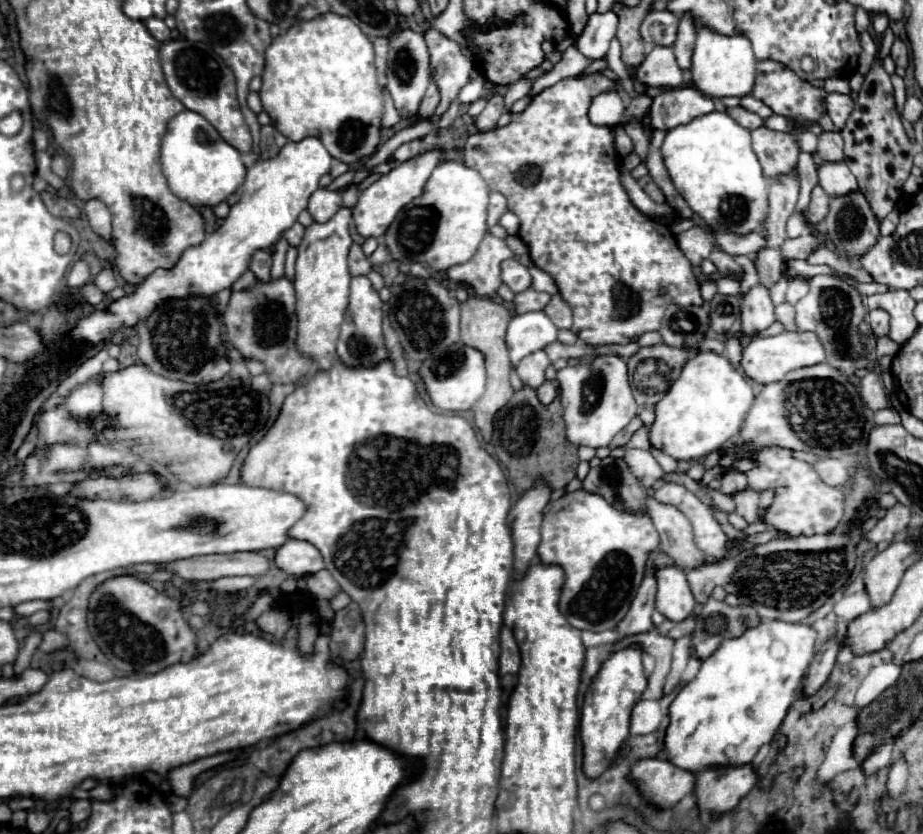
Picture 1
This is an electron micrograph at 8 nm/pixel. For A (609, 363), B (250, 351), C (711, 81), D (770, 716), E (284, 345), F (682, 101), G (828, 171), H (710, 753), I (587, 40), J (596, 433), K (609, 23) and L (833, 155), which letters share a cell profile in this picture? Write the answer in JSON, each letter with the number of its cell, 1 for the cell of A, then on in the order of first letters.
{"A":1,"B":2,"C":3,"D":4,"E":2,"F":5,"G":6,"H":4,"I":7,"J":1,"K":7,"L":8}

